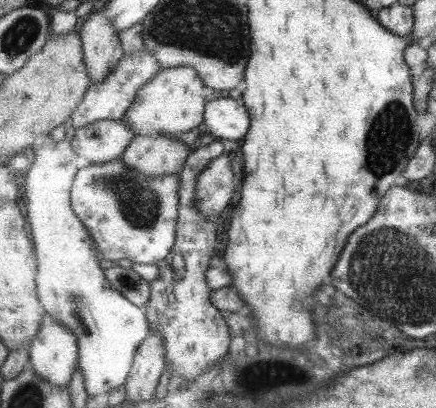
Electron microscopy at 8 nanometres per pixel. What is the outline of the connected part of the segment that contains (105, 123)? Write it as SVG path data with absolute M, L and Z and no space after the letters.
M124 119L101 120L76 130L72 145L76 154L84 157L91 165L105 164L123 158L135 137Z

